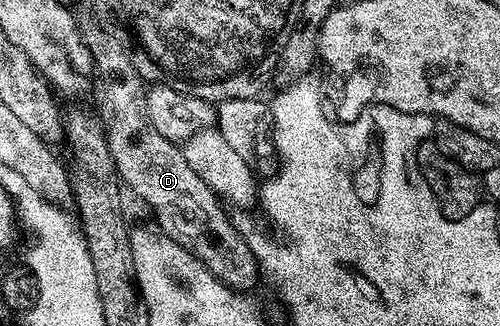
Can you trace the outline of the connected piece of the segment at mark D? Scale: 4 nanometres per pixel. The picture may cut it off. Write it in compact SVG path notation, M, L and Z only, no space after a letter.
M84 25L81 33L83 42L91 53L94 77L99 77L95 82L95 94L99 97L100 104L103 105L101 121L120 183L124 187L132 186L136 196L144 198L151 205L156 218L154 221L165 236L169 236L178 246L185 248L197 260L201 260L201 264L205 264L205 268L209 268L209 272L213 272L217 280L221 280L227 286L232 286L237 291L246 291L248 289L246 286L254 278L260 277L255 254L251 251L251 243L246 237L243 239L239 235L238 228L231 223L230 216L223 211L225 206L220 197L189 166L183 155L182 145L165 140L165 136L161 136L161 132L157 132L151 126L145 113L145 85L143 86L142 80L139 79L141 71L135 65L129 50L127 54L126 48L119 43L118 36L110 34L103 26Z

